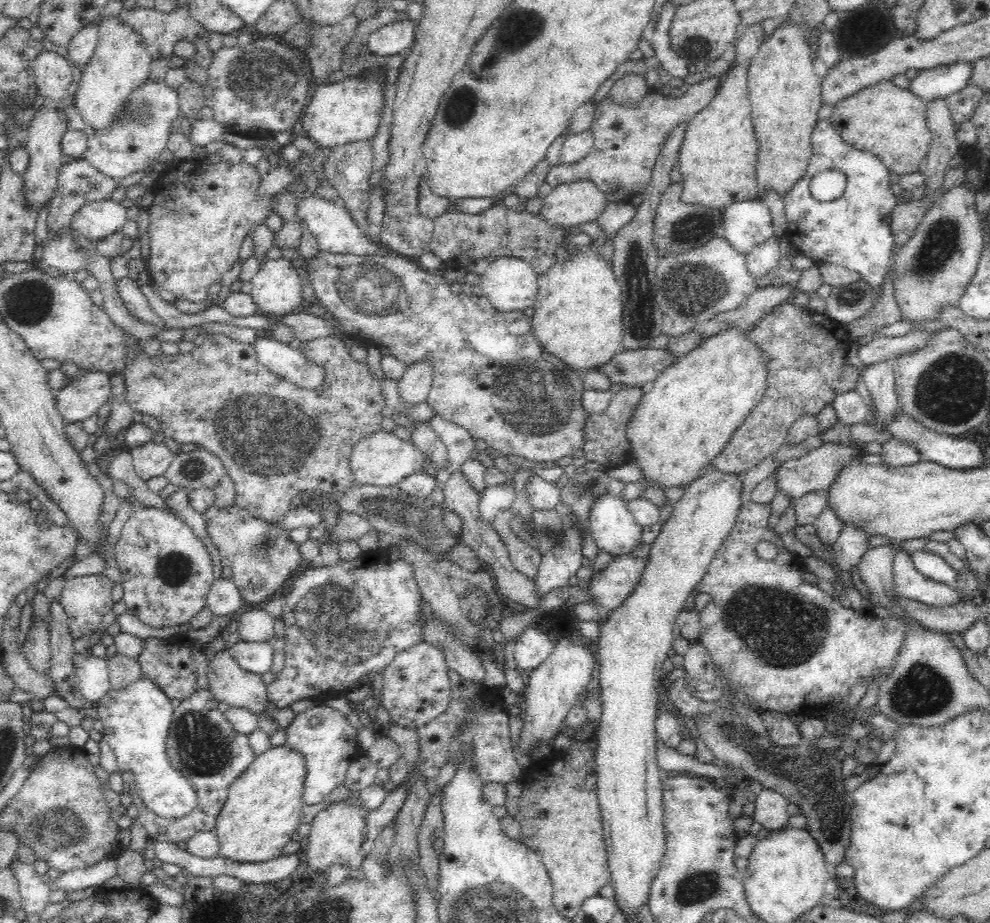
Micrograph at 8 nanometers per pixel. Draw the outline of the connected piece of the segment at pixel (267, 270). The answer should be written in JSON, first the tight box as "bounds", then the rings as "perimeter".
{"bounds":[251,257,302,318],"perimeter":[[[284,257],[264,261],[251,278],[251,297],[259,313],[270,318],[297,312],[302,307],[299,271]]]}

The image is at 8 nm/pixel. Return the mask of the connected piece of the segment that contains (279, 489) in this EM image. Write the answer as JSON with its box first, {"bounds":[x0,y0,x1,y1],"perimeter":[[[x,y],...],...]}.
{"bounds":[123,334,385,523],"perimeter":[[[210,334],[208,335],[208,338],[198,347],[194,347],[189,353],[176,353],[175,355],[165,355],[162,353],[162,351],[158,351],[158,354],[151,355],[150,353],[144,352],[143,348],[138,345],[139,341],[134,340],[132,342],[132,348],[129,348],[128,344],[128,352],[126,352],[126,365],[123,369],[123,376],[125,378],[125,400],[129,403],[130,408],[132,408],[132,411],[136,413],[136,415],[149,415],[154,418],[156,418],[158,421],[160,421],[161,425],[161,432],[164,436],[172,438],[172,440],[178,442],[178,444],[186,445],[186,444],[197,444],[201,445],[200,449],[206,450],[207,452],[210,452],[212,455],[216,455],[224,465],[225,468],[225,474],[227,474],[231,479],[232,482],[234,482],[234,486],[236,489],[236,496],[235,496],[235,506],[238,506],[239,508],[242,508],[244,510],[248,510],[248,513],[254,517],[258,517],[258,519],[264,519],[266,523],[276,523],[281,522],[283,520],[283,517],[289,512],[291,508],[291,501],[295,496],[299,496],[301,494],[307,494],[312,500],[315,500],[316,496],[318,494],[330,494],[330,492],[340,492],[340,490],[347,490],[348,486],[352,486],[354,484],[354,473],[352,473],[352,469],[350,469],[350,456],[352,455],[353,449],[356,447],[356,444],[360,443],[360,440],[363,440],[364,438],[367,438],[368,436],[371,436],[372,434],[375,434],[377,431],[382,431],[382,421],[384,419],[384,416],[382,416],[382,410],[385,407],[385,398],[382,396],[381,392],[381,382],[379,380],[376,380],[376,378],[372,378],[372,374],[370,374],[370,370],[368,370],[367,364],[362,362],[357,362],[352,358],[352,355],[349,353],[349,349],[347,346],[341,341],[340,338],[332,336],[325,336],[322,338],[315,338],[314,340],[308,340],[306,342],[301,342],[300,349],[302,353],[308,357],[310,362],[314,362],[322,367],[324,367],[324,373],[326,374],[326,378],[324,378],[324,384],[320,386],[320,388],[316,390],[306,390],[304,388],[301,388],[300,386],[297,386],[296,384],[293,384],[292,382],[289,382],[288,380],[285,380],[284,378],[281,378],[280,376],[277,376],[276,374],[273,374],[268,368],[265,368],[260,362],[258,361],[258,357],[255,353],[255,348],[253,344],[250,343],[243,343],[237,340],[234,340],[233,338],[230,338],[226,334]]]}

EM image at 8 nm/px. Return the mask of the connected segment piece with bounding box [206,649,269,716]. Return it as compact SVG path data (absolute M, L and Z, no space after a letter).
M228 650L218 652L208 662L208 688L219 702L264 715L268 706L267 684L261 674L242 670Z

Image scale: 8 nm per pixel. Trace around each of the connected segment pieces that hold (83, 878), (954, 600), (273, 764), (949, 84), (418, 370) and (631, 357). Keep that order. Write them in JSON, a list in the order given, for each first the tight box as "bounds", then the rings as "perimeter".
[{"bounds":[49,856,117,894],"perimeter":[[[111,856],[95,866],[88,868],[76,868],[62,873],[55,881],[49,881],[50,887],[56,890],[64,890],[67,894],[86,888],[99,889],[104,883],[116,875],[117,860]]]},{"bounds":[892,548,960,606],"perimeter":[[[899,548],[892,562],[893,583],[895,592],[900,597],[917,600],[930,606],[948,606],[958,604],[960,595],[953,586],[934,582],[920,574],[912,562],[911,555]]]},{"bounds":[214,745,306,862],"perimeter":[[[288,745],[270,747],[266,752],[254,757],[251,765],[229,786],[228,796],[218,815],[214,830],[220,842],[220,857],[233,862],[267,862],[282,855],[282,848],[292,840],[298,828],[303,807],[306,759],[302,753]]]},{"bounds":[907,62,973,101],"perimeter":[[[954,62],[919,70],[907,89],[925,101],[945,99],[969,84],[973,62]]]},{"bounds":[398,362,434,405],"perimeter":[[[428,362],[408,365],[402,378],[398,380],[398,391],[402,402],[418,405],[426,402],[432,389],[434,372]]]},{"bounds":[598,346,678,387],"perimeter":[[[651,346],[634,350],[625,349],[598,367],[598,372],[604,373],[614,384],[622,384],[624,387],[648,387],[678,358],[669,350]]]}]

